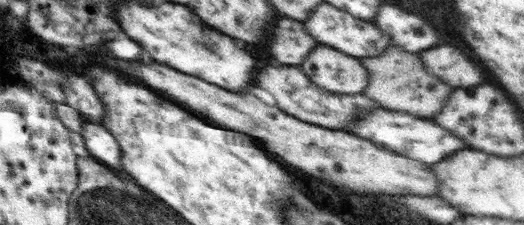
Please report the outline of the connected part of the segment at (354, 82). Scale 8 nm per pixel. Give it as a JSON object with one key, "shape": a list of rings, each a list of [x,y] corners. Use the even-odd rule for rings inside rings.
{"shape":[[[318,46],[316,54],[302,64],[308,78],[320,88],[336,94],[360,94],[368,86],[368,70],[358,58],[342,54],[330,46]]]}

